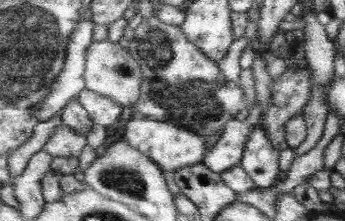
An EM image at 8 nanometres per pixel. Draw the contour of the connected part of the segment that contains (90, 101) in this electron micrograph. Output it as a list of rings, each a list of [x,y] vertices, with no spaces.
[[[86,87],[80,94],[81,104],[90,112],[91,118],[98,124],[109,126],[118,124],[126,108],[112,98],[103,96]]]

